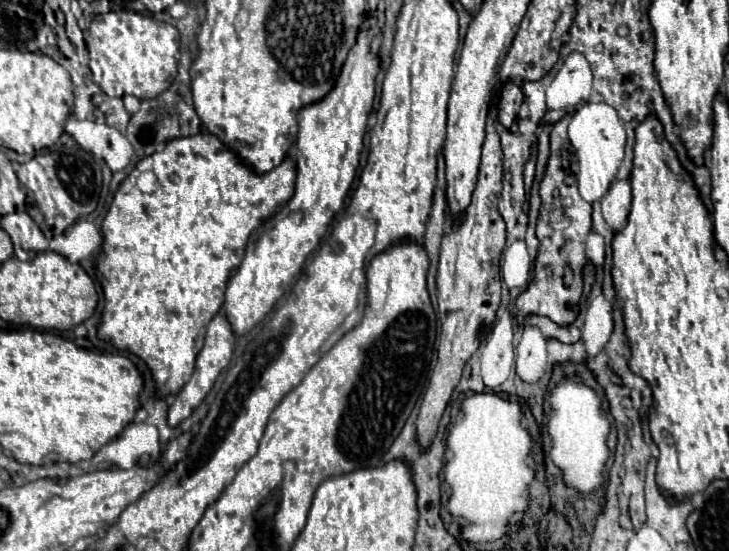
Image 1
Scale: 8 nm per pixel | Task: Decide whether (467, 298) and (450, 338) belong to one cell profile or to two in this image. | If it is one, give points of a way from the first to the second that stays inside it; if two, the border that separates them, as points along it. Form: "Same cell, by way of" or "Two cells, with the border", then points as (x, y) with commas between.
Same cell, by way of (459, 314), (451, 326)

